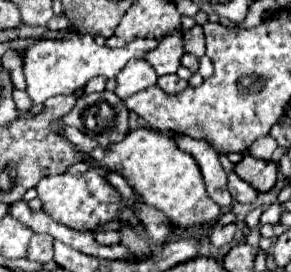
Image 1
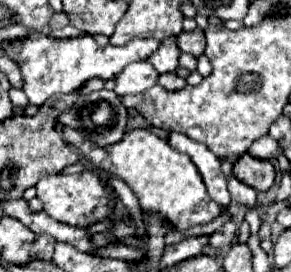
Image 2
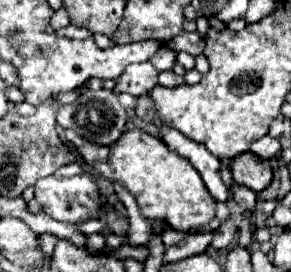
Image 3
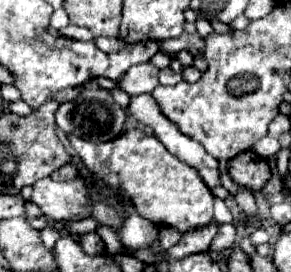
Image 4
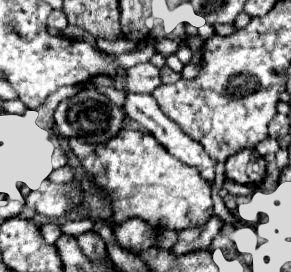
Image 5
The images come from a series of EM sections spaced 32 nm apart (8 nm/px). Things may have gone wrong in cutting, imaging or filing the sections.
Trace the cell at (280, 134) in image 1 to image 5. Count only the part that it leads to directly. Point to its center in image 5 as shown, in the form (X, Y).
(278, 129)

